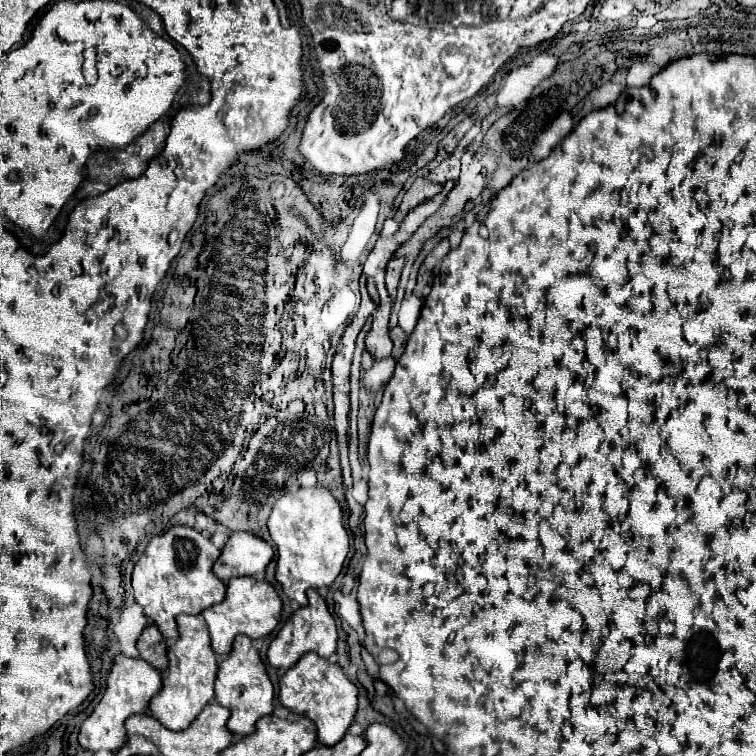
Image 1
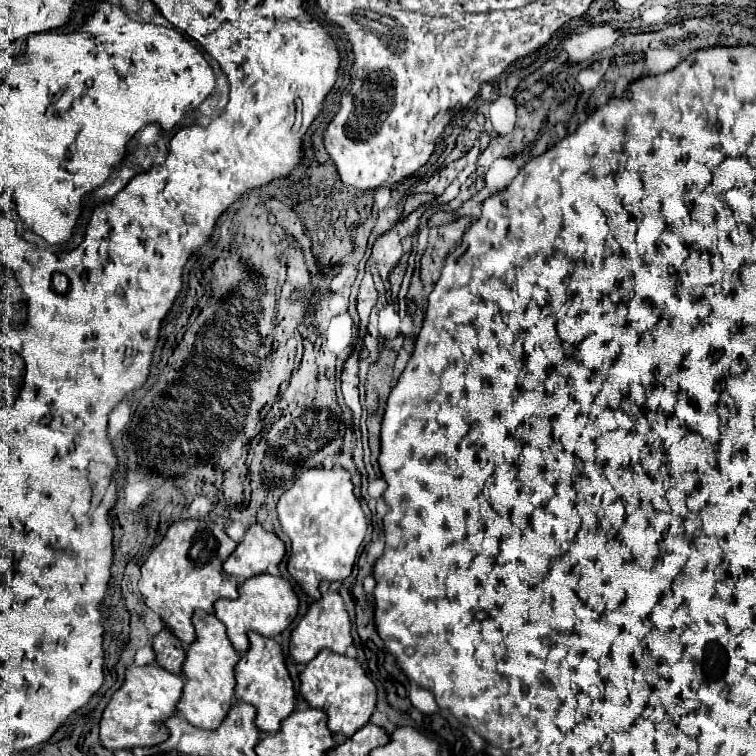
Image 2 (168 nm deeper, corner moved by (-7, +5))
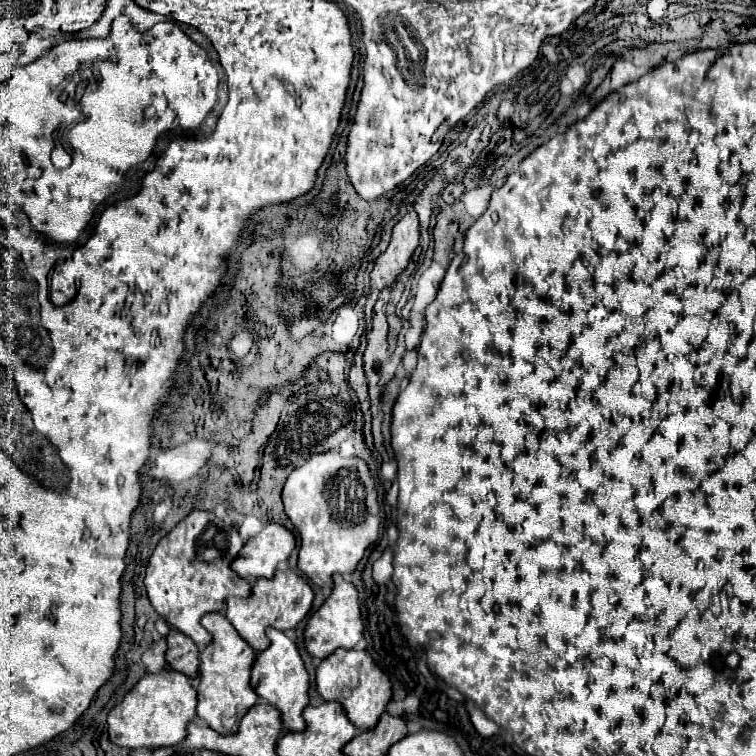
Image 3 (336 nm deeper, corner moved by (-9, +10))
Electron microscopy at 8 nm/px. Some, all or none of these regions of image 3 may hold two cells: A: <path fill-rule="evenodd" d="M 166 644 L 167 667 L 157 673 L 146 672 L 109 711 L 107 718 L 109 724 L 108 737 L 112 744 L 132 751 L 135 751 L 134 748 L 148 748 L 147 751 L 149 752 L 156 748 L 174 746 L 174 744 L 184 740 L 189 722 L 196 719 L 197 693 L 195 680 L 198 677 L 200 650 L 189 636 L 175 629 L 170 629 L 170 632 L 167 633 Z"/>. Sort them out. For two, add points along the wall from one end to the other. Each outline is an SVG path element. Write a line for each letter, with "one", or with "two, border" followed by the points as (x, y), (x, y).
A: two, border (167, 667), (176, 669), (194, 680)

